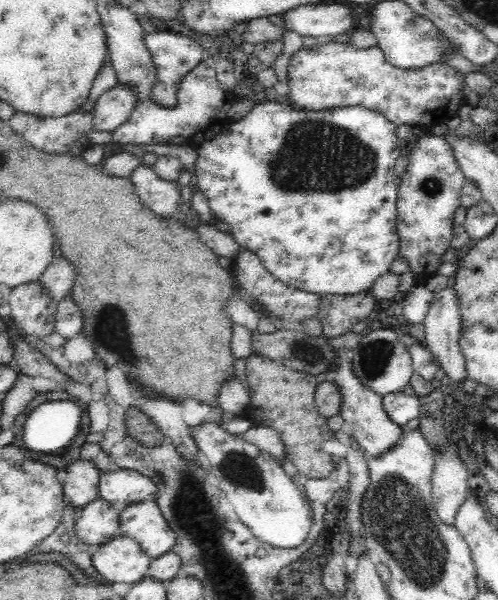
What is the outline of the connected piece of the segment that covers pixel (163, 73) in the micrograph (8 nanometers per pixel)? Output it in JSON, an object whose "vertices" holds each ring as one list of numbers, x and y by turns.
{"vertices":[[161,27,156,32,144,33,144,46,152,57,152,62,159,72,159,81,153,87,152,99,161,106,172,106,176,98,176,89,184,75,195,67,195,64,210,51,205,51,199,42,187,36,176,33,174,30]]}

